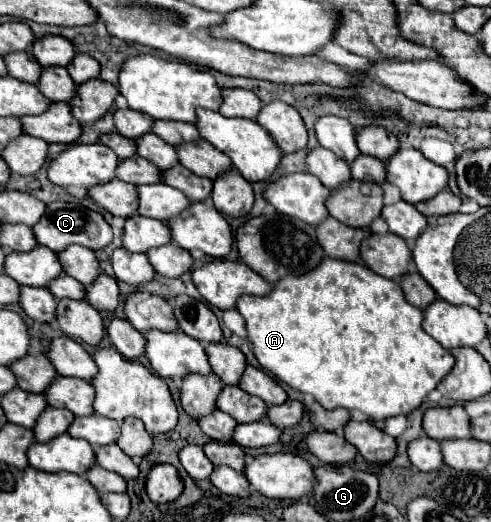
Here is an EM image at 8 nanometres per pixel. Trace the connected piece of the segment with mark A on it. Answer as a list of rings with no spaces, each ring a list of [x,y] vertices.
[[[325,258],[311,272],[283,276],[267,296],[239,296],[237,312],[245,318],[247,340],[263,370],[287,386],[311,394],[323,408],[355,408],[371,420],[409,414],[455,364],[451,352],[423,332],[423,312],[405,302],[399,284],[359,262]]]

